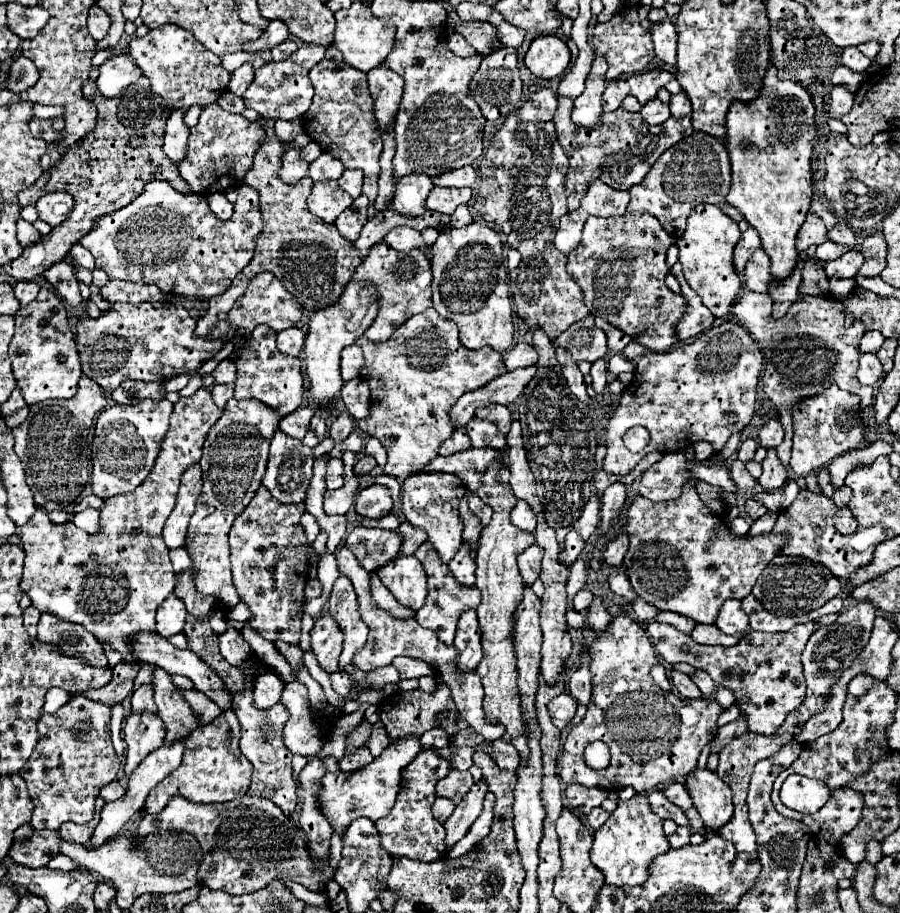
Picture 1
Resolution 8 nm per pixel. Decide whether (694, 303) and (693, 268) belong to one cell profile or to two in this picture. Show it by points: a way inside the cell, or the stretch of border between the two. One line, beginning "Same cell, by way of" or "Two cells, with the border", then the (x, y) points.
Two cells, with the border (679, 261), (682, 265), (686, 282), (700, 296), (702, 304), (712, 312), (715, 318)

